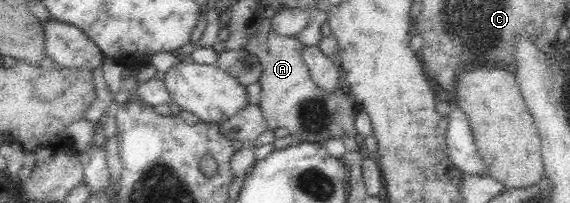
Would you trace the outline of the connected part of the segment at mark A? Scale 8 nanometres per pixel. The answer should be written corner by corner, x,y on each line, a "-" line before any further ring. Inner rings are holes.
263,19
259,31
250,39
244,50
255,54
262,65
262,76
257,84
256,95
260,98
260,109
266,124
266,128
285,128
288,134
295,138
301,138
301,143
324,143
328,139
342,139
343,136
352,136
361,143
362,136
355,127
355,118
360,112
358,101
354,95
346,90
337,88
335,92
326,92
313,82
308,67
303,63
303,45
296,37
281,37
273,33
271,20

